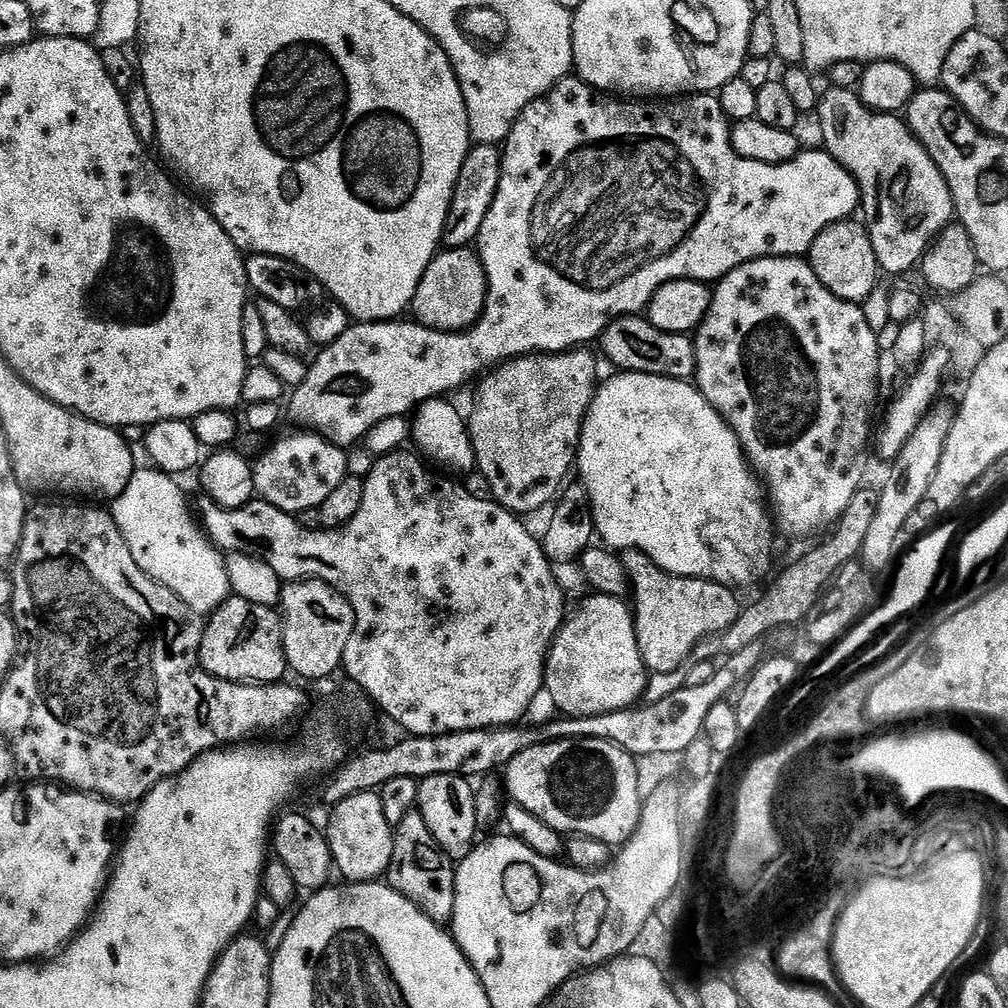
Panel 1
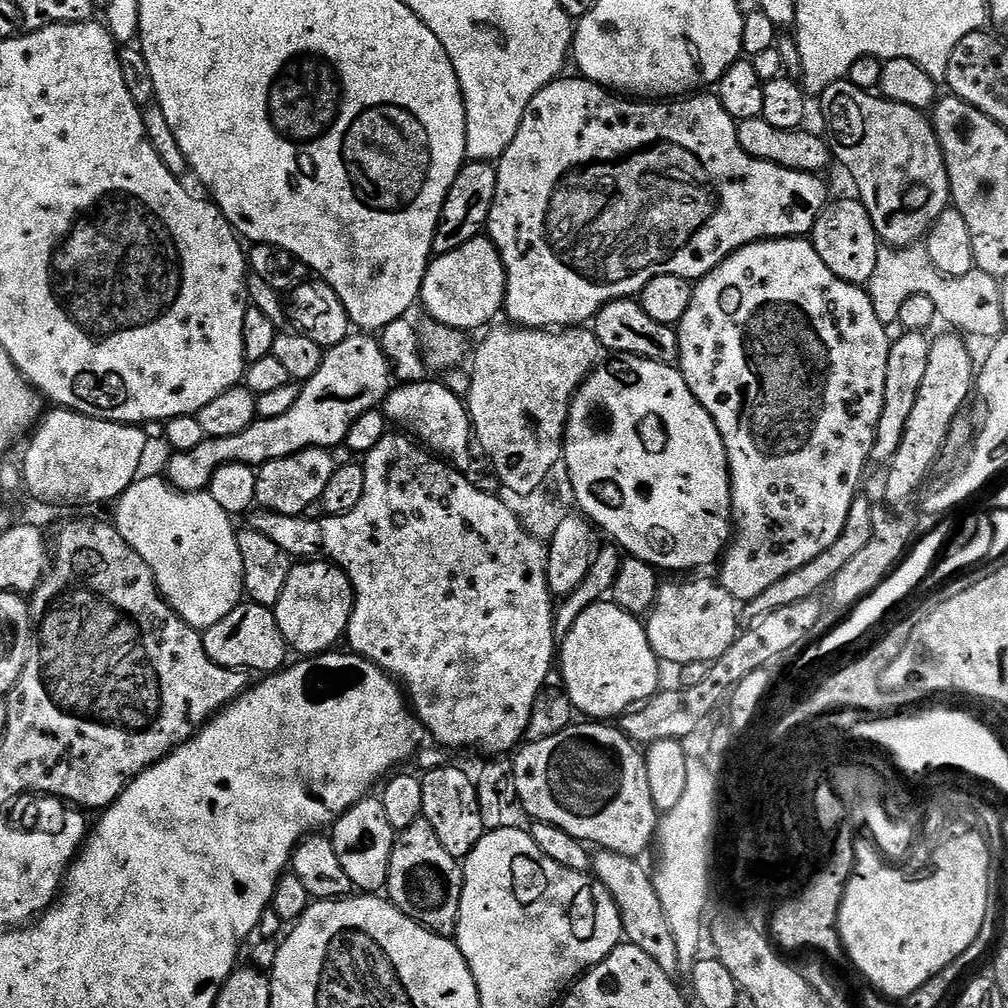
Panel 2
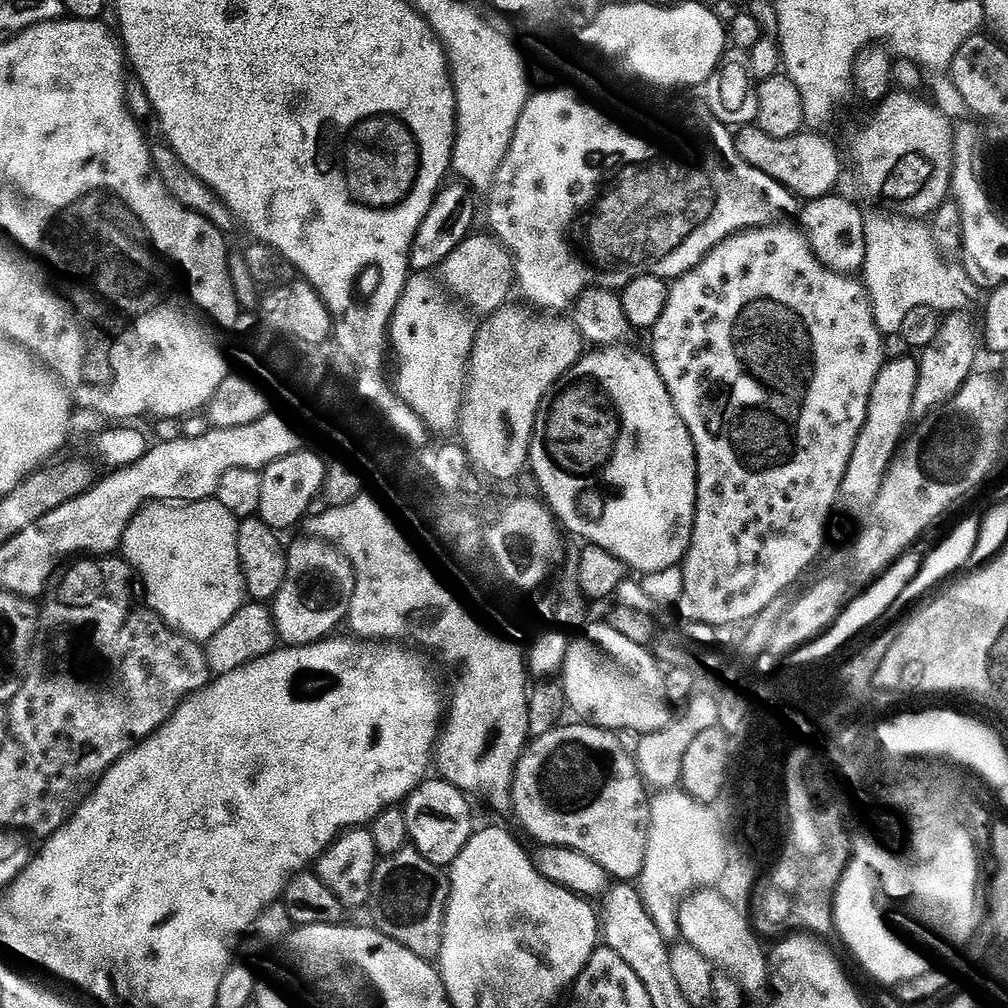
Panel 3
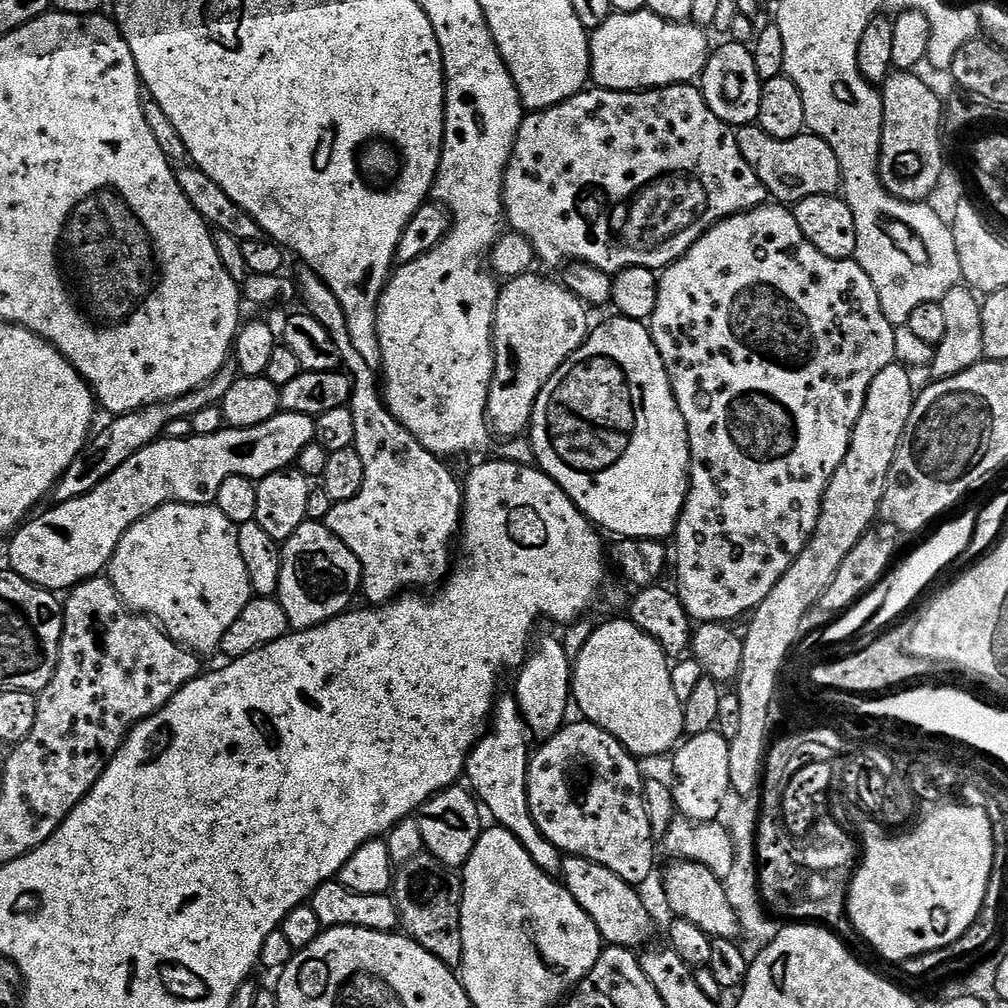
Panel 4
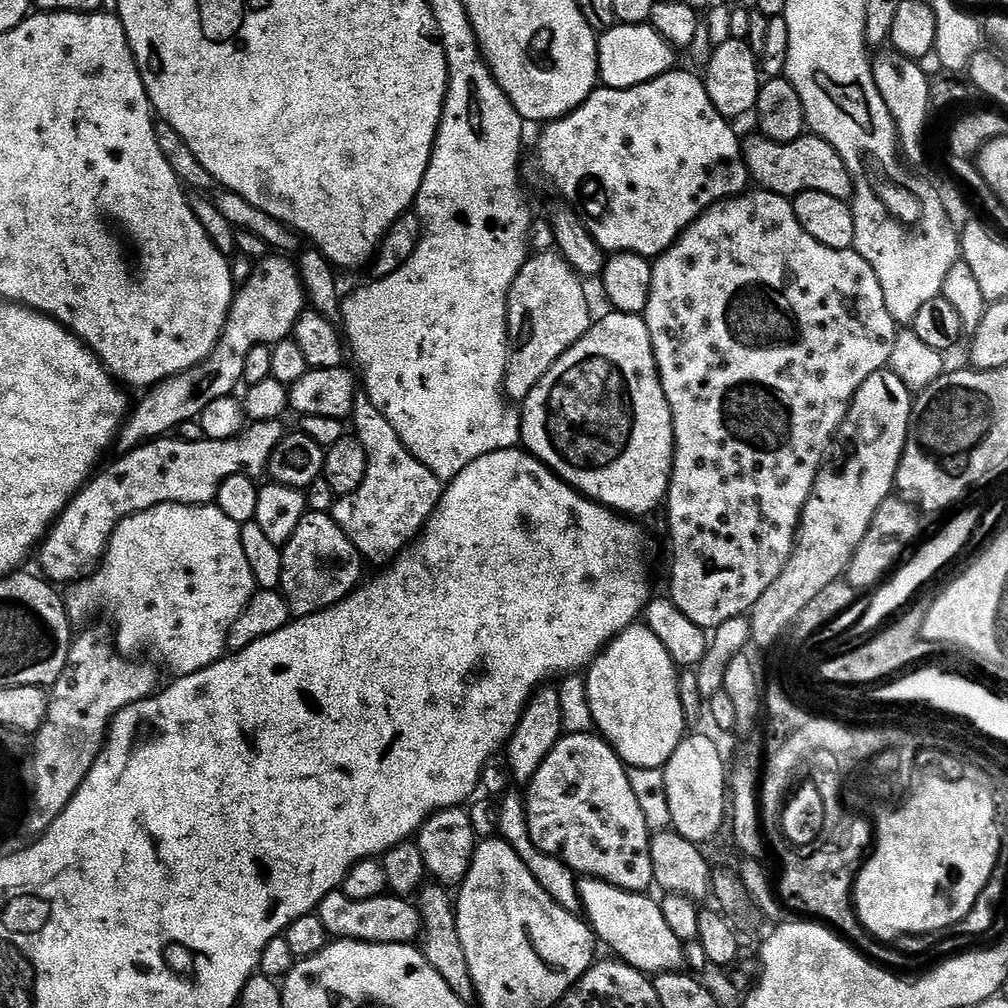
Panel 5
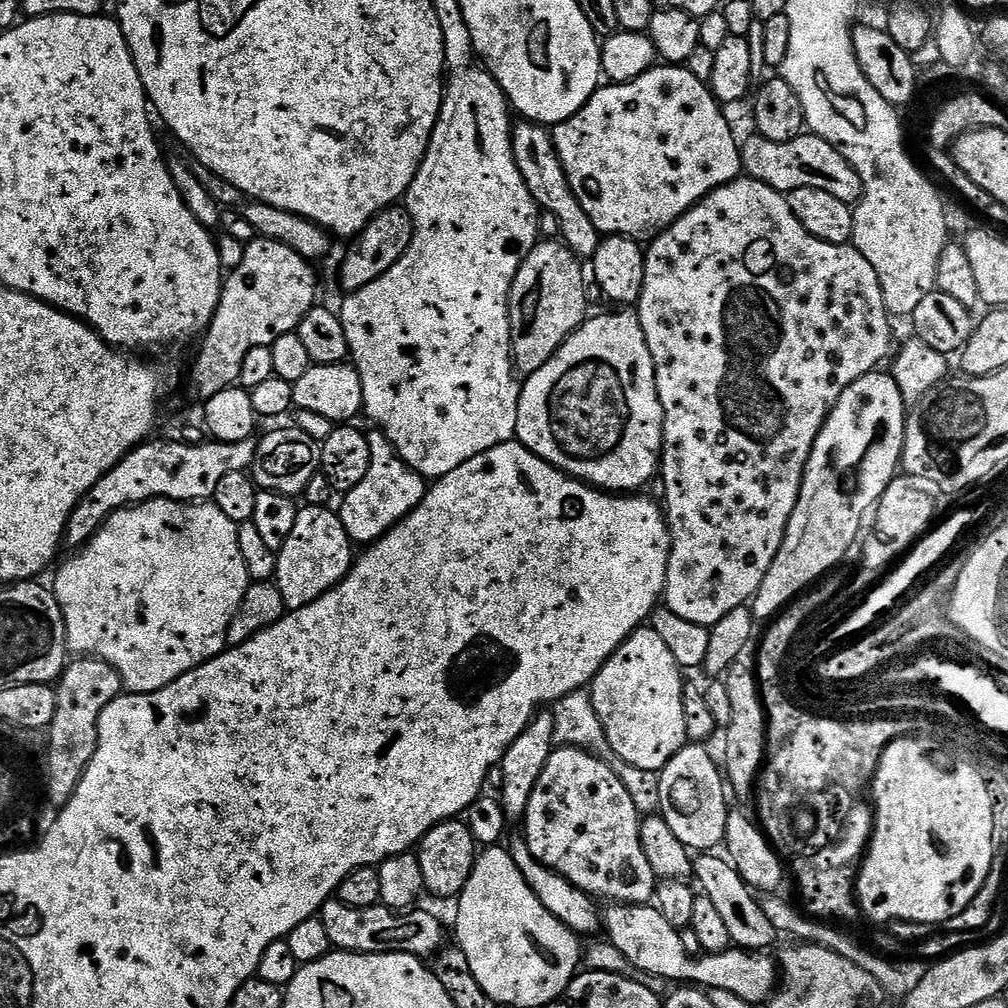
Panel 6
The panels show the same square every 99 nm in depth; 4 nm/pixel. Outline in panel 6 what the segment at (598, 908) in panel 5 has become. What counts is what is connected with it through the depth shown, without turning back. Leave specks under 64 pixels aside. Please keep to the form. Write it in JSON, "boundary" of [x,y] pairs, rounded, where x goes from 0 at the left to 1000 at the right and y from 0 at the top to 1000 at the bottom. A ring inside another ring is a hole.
{"boundary":[[[608,896],[602,901],[599,905],[602,932],[624,951],[628,961],[639,963],[643,967],[652,967],[653,970],[659,970],[664,974],[674,974],[679,978],[723,983],[745,998],[751,998],[758,991],[759,995],[771,983],[772,956],[767,949],[765,952],[758,944],[744,944],[741,940],[726,938],[718,944],[686,948],[677,938],[674,924],[663,920],[661,911],[657,911],[650,899]]]}

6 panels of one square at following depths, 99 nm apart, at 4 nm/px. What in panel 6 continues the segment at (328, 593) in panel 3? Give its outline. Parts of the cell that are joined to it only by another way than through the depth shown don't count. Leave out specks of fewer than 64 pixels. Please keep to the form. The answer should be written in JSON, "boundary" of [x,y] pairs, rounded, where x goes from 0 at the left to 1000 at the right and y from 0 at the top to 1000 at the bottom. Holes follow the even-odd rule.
{"boundary":[[[328,503],[298,504],[292,527],[284,534],[284,542],[274,549],[274,584],[280,589],[283,604],[308,601],[319,589],[339,578],[351,559],[351,539],[345,532],[336,511]]]}

